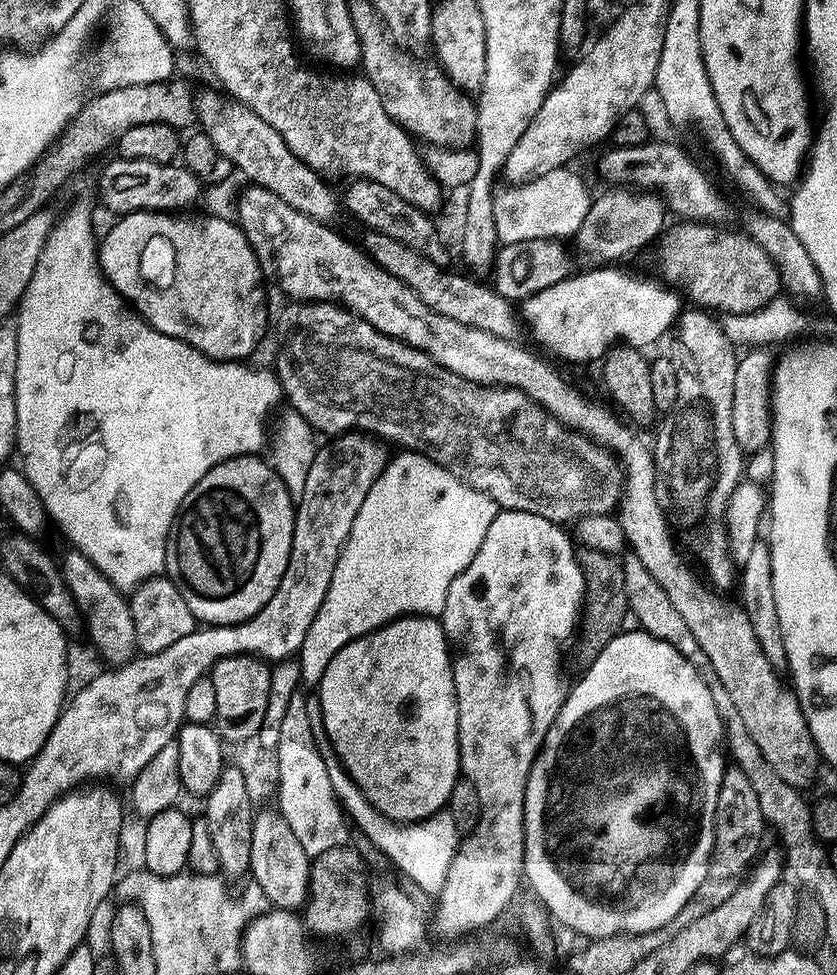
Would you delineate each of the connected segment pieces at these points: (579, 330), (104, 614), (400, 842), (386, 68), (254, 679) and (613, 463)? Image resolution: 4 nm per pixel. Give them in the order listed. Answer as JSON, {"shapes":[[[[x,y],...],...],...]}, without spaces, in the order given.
{"shapes":[[[[596,266],[588,271],[592,272],[584,272],[581,276],[576,276],[576,274],[569,275],[567,280],[558,282],[546,290],[542,290],[538,294],[526,298],[519,305],[518,315],[525,329],[532,328],[532,340],[534,343],[541,344],[550,355],[557,356],[558,359],[565,360],[568,364],[588,364],[591,360],[599,361],[606,349],[617,342],[623,342],[629,348],[644,350],[647,349],[647,344],[652,344],[655,340],[663,341],[667,337],[668,329],[676,323],[676,318],[682,311],[682,297],[679,292],[665,286],[659,279],[653,278],[653,280],[647,280],[644,276],[631,276],[630,273],[623,272],[620,266]]],[[[68,550],[58,567],[76,604],[79,619],[84,619],[84,628],[88,631],[86,640],[94,649],[95,655],[108,666],[127,664],[133,659],[137,646],[134,622],[125,593],[119,592],[84,555],[75,550]]],[[[316,698],[306,699],[306,715],[310,717],[310,731],[314,734],[314,742],[320,748],[322,758],[326,762],[326,774],[330,774],[330,786],[334,786],[334,794],[340,802],[340,807],[346,813],[347,819],[360,827],[360,832],[413,884],[421,888],[429,898],[439,896],[442,882],[446,878],[446,870],[458,847],[458,829],[454,818],[447,810],[435,812],[425,820],[415,820],[413,824],[398,824],[377,811],[368,799],[358,790],[347,771],[340,765],[328,742],[328,735],[322,718],[320,701]]],[[[367,3],[364,4],[353,7],[350,12],[352,25],[360,36],[359,67],[364,79],[374,86],[388,117],[400,125],[409,137],[417,141],[425,140],[425,145],[455,150],[471,145],[476,134],[473,101],[463,91],[453,87],[451,80],[435,63],[423,64],[420,60],[414,60],[410,57],[413,55],[386,38],[385,29],[375,11]]],[[[223,656],[215,666],[213,666],[210,678],[214,682],[214,695],[216,699],[216,718],[214,721],[214,727],[221,739],[221,741],[228,742],[233,740],[234,743],[240,744],[243,740],[252,740],[258,734],[258,730],[262,726],[262,718],[266,718],[266,702],[270,698],[270,674],[272,673],[271,667],[265,661],[254,656]]],[[[310,300],[307,302],[288,302],[288,305],[280,312],[280,317],[275,317],[276,340],[280,345],[276,348],[276,365],[274,371],[280,381],[280,387],[286,400],[289,400],[291,407],[317,433],[332,432],[331,434],[367,434],[373,438],[379,438],[389,445],[401,444],[401,449],[410,452],[420,452],[426,458],[432,459],[434,463],[441,464],[464,484],[468,484],[475,491],[482,491],[499,505],[501,509],[510,512],[529,512],[538,514],[546,518],[552,524],[561,526],[571,525],[573,522],[590,520],[593,516],[606,516],[617,511],[622,499],[624,490],[624,473],[622,465],[607,448],[600,447],[599,444],[592,443],[586,436],[571,431],[559,424],[549,412],[538,406],[528,396],[522,394],[516,388],[498,388],[486,384],[475,384],[469,380],[458,378],[450,370],[446,370],[440,364],[435,364],[424,352],[416,348],[411,348],[408,344],[403,344],[401,340],[390,338],[382,334],[374,326],[370,326],[366,321],[360,319],[354,313],[345,310],[335,302],[325,302],[323,300]]]]}

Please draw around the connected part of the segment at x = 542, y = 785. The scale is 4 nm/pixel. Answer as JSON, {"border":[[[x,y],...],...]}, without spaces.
{"border":[[[635,630],[636,632],[621,631],[620,635],[614,637],[607,646],[602,650],[602,654],[598,654],[598,658],[594,658],[594,662],[587,665],[583,669],[584,677],[577,684],[573,683],[568,690],[568,696],[564,700],[562,710],[558,710],[558,718],[554,718],[554,722],[550,726],[550,730],[546,734],[544,744],[540,748],[536,761],[532,764],[532,769],[528,775],[526,782],[526,794],[524,795],[524,870],[522,873],[526,884],[532,887],[532,892],[537,901],[542,905],[545,912],[557,924],[565,924],[578,934],[587,938],[595,938],[597,936],[618,936],[621,934],[631,934],[634,932],[649,932],[650,930],[658,930],[658,926],[666,926],[666,922],[670,922],[670,918],[674,918],[678,914],[678,910],[682,910],[682,906],[686,906],[686,902],[698,890],[698,886],[709,879],[708,875],[708,859],[712,853],[712,819],[716,813],[716,798],[720,783],[726,771],[726,752],[722,747],[724,740],[723,721],[716,709],[715,702],[712,701],[713,689],[704,685],[704,680],[700,677],[701,673],[693,668],[684,657],[678,655],[675,648],[671,648],[665,640],[654,639],[649,632],[643,630]]]}

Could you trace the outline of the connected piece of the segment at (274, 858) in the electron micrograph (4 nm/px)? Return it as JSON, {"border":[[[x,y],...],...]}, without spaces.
{"border":[[[275,807],[264,808],[252,817],[252,829],[250,830],[250,858],[247,871],[253,876],[255,887],[266,897],[272,908],[286,908],[289,910],[303,909],[308,898],[308,865],[310,857],[298,846],[298,840],[286,826],[286,818],[280,816]]]}

